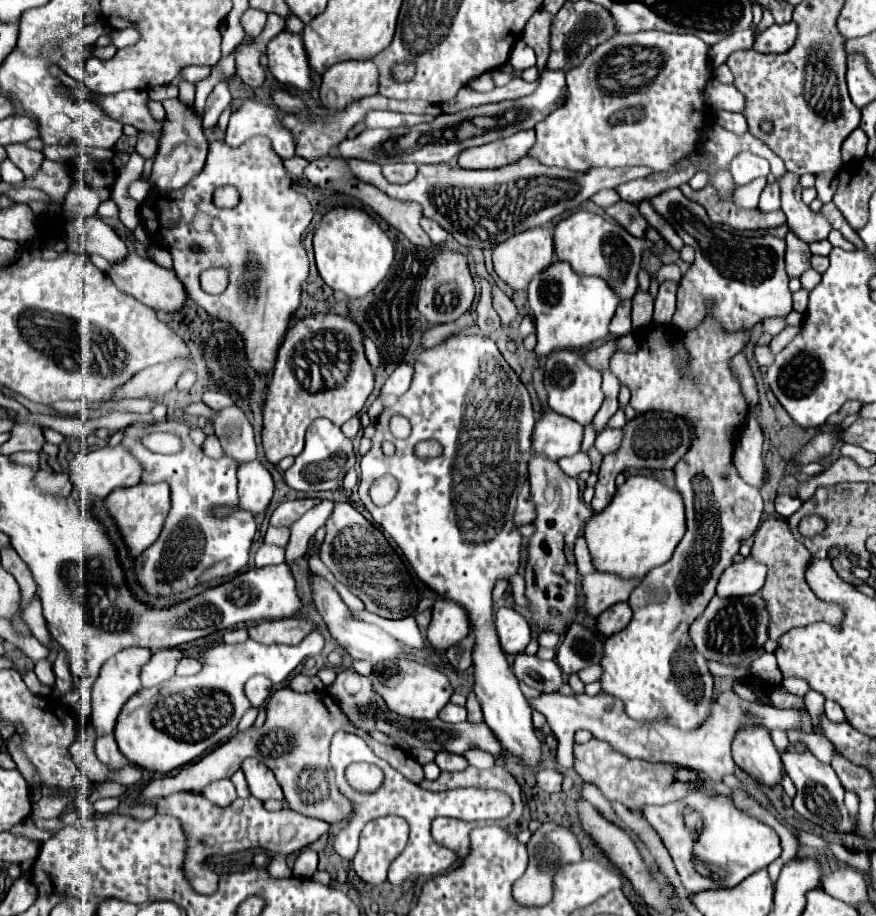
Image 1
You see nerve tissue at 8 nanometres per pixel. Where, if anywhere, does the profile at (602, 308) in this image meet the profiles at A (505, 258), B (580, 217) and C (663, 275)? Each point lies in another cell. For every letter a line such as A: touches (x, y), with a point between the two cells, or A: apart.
A: touches (538, 273)
B: touches (590, 275)
C: apart

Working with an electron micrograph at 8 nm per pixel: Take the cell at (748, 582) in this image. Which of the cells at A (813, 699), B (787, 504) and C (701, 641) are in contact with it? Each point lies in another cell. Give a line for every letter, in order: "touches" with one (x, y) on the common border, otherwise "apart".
A: apart
B: apart
C: touches (736, 596)

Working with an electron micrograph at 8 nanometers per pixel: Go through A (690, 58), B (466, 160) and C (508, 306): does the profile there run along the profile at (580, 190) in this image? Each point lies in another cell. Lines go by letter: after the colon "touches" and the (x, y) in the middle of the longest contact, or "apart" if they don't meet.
A: touches (590, 169)
B: touches (489, 168)
C: apart

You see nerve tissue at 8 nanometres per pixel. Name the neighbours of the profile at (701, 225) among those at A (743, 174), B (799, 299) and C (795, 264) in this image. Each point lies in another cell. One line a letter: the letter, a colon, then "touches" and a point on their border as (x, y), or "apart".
A: apart
B: touches (791, 302)
C: touches (784, 260)

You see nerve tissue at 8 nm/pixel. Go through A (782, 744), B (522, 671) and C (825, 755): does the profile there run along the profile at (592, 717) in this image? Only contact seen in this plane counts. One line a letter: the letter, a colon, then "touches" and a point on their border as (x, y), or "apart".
A: touches (778, 729)
B: touches (551, 693)
C: touches (799, 732)

